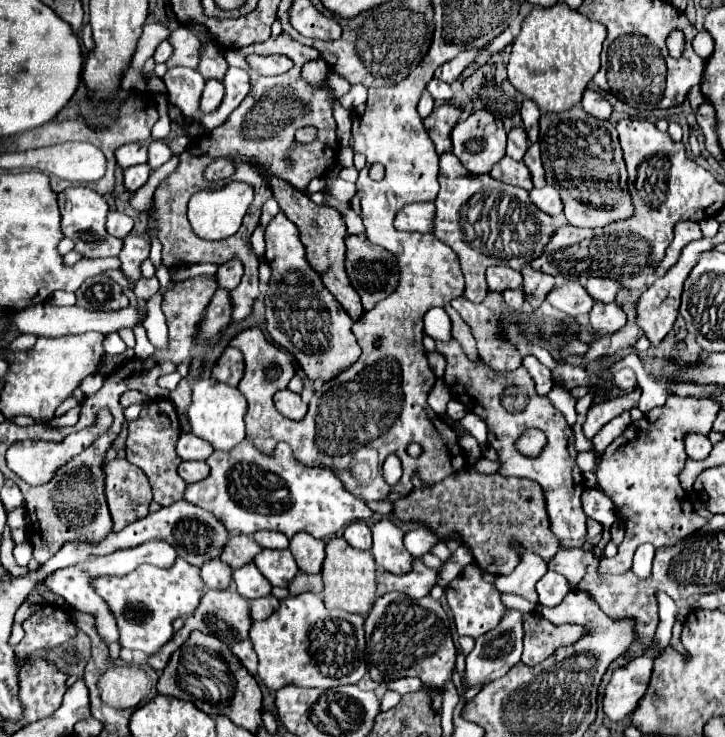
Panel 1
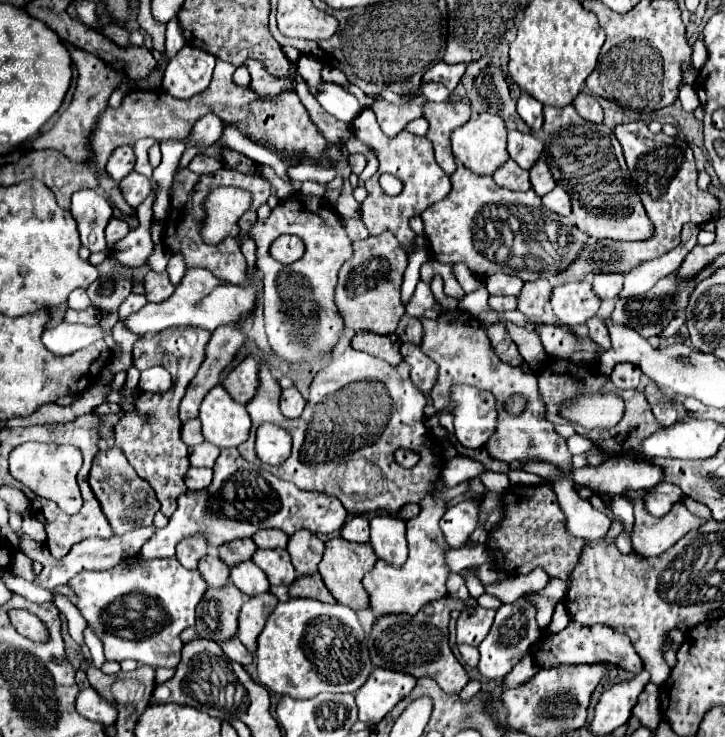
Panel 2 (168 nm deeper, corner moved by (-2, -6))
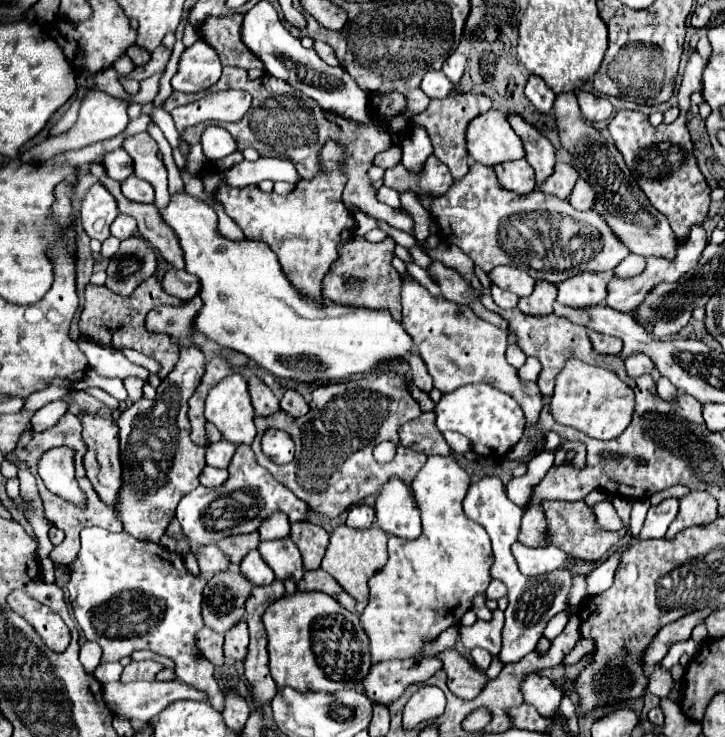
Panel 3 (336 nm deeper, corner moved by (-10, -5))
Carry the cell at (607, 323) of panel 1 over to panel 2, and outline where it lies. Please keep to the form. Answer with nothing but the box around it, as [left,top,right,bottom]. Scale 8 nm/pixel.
[586,316,612,350]

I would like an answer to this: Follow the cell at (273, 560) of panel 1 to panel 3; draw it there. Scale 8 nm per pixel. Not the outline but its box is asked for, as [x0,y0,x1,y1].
[258,537,304,581]

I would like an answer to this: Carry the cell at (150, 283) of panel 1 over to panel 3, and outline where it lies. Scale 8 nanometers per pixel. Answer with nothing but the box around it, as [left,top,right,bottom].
[162,269,200,299]

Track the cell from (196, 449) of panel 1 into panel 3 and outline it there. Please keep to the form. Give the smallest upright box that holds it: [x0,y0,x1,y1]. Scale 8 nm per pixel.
[206,439,236,469]

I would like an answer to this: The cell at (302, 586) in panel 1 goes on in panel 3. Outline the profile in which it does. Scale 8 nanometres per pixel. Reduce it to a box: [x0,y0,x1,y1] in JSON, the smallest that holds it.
[298,569,356,611]

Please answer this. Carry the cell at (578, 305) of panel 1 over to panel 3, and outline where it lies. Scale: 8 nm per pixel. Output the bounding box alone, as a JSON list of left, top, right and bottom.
[558,273,606,309]

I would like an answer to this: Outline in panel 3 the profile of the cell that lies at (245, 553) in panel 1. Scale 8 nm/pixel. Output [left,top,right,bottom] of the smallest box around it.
[218,533,260,565]

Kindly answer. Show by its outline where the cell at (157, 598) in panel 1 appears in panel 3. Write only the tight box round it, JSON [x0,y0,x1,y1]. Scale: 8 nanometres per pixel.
[68,527,224,712]

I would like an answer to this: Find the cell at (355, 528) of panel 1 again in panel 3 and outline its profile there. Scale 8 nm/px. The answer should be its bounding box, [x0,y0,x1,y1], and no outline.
[346,505,374,529]

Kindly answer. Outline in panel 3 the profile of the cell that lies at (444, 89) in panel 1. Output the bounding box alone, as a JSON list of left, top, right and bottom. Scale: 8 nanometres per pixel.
[420,71,452,99]

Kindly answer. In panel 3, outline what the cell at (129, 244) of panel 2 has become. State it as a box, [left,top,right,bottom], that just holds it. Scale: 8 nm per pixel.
[186,143,206,175]

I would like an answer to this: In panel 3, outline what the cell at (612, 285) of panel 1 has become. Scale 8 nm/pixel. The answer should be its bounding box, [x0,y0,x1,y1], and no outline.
[616,253,646,277]

